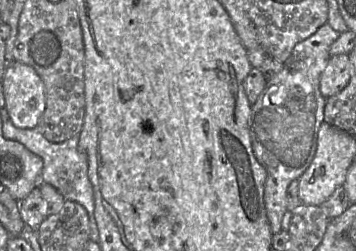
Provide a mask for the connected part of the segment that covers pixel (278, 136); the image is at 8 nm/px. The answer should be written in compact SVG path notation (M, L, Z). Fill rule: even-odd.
M326 23L295 45L281 71L267 80L264 90L251 105L251 143L256 159L267 171L264 200L272 234L282 231L289 184L300 178L314 158L326 103L320 91L320 78L331 57L330 47L340 34Z

